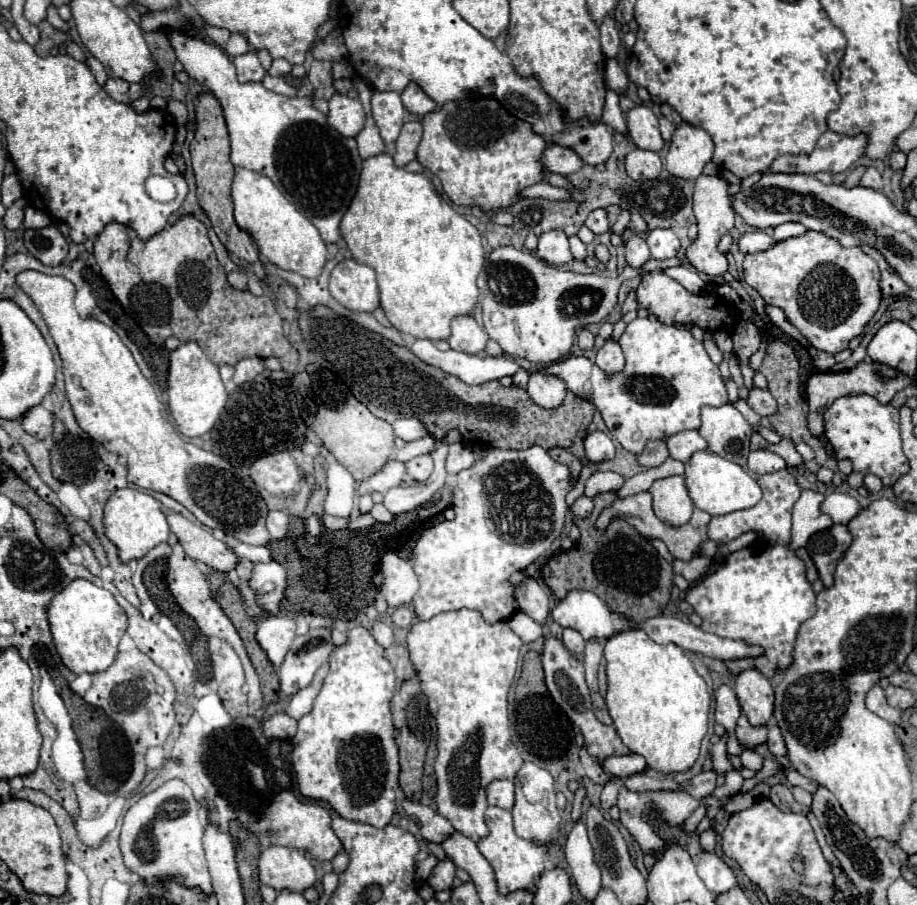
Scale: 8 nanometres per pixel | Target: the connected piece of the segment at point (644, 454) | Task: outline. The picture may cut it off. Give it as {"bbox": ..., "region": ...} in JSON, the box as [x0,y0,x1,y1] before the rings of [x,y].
{"bbox":[638,440,668,468],"region":[[[648,440],[646,448],[638,454],[638,462],[646,468],[660,466],[668,458],[668,446],[666,440]]]}

